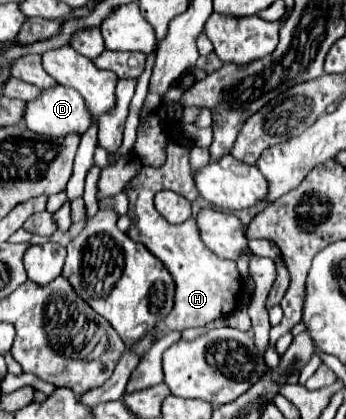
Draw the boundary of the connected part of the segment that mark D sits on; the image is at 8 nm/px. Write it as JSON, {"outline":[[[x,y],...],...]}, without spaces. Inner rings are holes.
{"outline":[[[56,85],[44,89],[26,105],[24,123],[34,133],[64,137],[66,133],[84,133],[92,123],[92,115],[78,91]]]}

